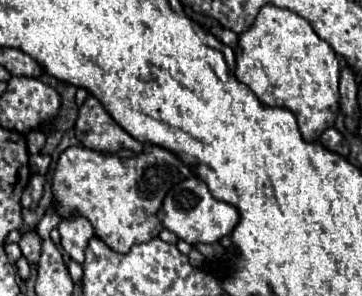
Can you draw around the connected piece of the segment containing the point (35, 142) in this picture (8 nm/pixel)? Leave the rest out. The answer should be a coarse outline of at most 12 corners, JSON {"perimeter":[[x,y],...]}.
{"perimeter":[[37,130],[27,134],[27,147],[31,155],[41,152],[46,135]]}

